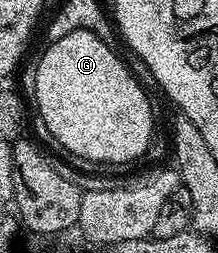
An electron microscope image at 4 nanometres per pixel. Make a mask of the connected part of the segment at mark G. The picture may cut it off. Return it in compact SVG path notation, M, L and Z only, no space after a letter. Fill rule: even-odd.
M73 29L65 35L56 35L53 43L40 55L40 60L36 63L36 107L40 110L40 119L44 122L44 127L69 151L72 155L77 155L80 159L89 159L92 163L132 163L139 155L144 155L148 151L148 146L152 143L152 103L148 100L148 95L144 92L144 87L132 76L132 71L112 52L112 47L104 39L99 39L92 29Z

